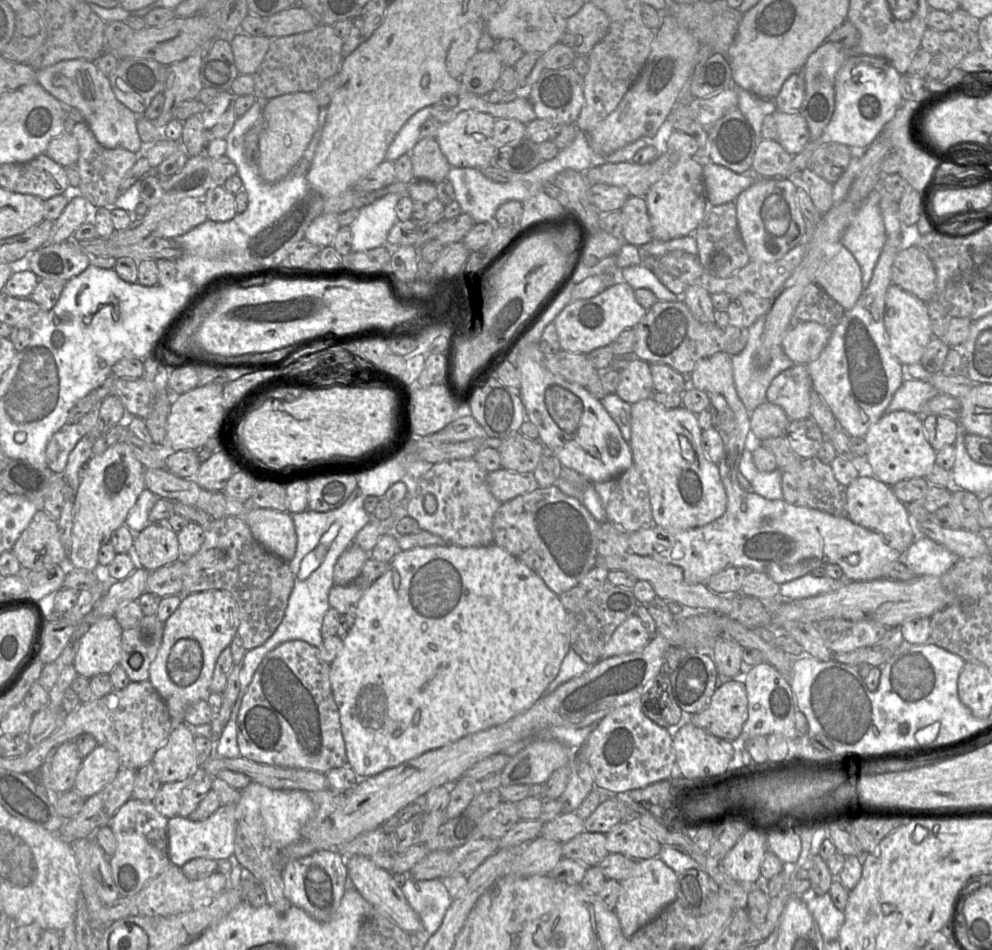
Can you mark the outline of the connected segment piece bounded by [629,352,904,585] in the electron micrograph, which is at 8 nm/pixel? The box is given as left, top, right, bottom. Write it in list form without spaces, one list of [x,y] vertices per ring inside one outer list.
[[[720,352],[701,360],[687,377],[688,386],[707,393],[721,394],[736,417],[735,429],[732,433],[724,435],[724,455],[718,463],[720,477],[727,495],[727,508],[720,518],[702,527],[670,532],[652,524],[630,533],[630,552],[650,556],[659,562],[681,567],[684,580],[688,583],[705,583],[711,576],[725,568],[744,567],[766,573],[781,585],[811,573],[818,566],[827,564],[839,565],[843,570],[843,577],[850,581],[867,581],[882,578],[882,569],[885,565],[901,560],[904,553],[891,548],[880,533],[855,524],[848,517],[837,517],[817,509],[795,506],[783,499],[768,500],[755,492],[743,489],[738,482],[737,473],[743,451],[752,443],[751,413],[747,411],[736,392],[730,355]]]

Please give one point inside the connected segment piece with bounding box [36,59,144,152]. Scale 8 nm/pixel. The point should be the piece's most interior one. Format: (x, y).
(76, 83)

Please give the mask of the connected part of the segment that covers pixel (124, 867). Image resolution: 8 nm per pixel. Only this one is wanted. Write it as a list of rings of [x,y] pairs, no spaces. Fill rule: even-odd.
[[[130,798],[109,821],[117,847],[109,857],[112,877],[120,897],[135,897],[154,878],[172,865],[168,854],[168,819],[157,811],[153,802]]]

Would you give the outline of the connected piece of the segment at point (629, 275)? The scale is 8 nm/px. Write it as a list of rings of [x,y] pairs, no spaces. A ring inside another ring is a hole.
[[[644,265],[630,266],[620,270],[620,280],[628,283],[634,290],[639,288],[651,290],[659,301],[682,300],[666,288],[653,271]]]

